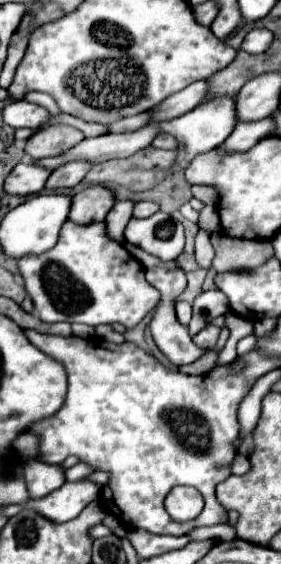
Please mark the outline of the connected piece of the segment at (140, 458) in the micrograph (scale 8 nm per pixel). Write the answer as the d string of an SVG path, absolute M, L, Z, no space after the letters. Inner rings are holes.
M31 329L23 333L39 351L53 357L65 367L69 383L63 407L55 415L41 419L27 429L39 437L39 449L35 455L37 461L63 463L69 455L77 455L81 461L93 465L95 469L109 471L111 479L101 489L99 501L107 511L113 513L117 505L123 513L121 519L131 527L143 527L157 535L185 535L191 527L229 523L223 505L215 497L215 485L231 475L229 463L235 457L233 441L239 435L237 405L261 375L227 375L221 373L221 367L217 367L205 375L191 377L161 365L153 355L145 353L135 343L109 343L99 337L81 339L75 335L43 335ZM175 485L191 485L205 497L205 509L199 519L195 519L195 523L175 523L167 515L163 501Z

